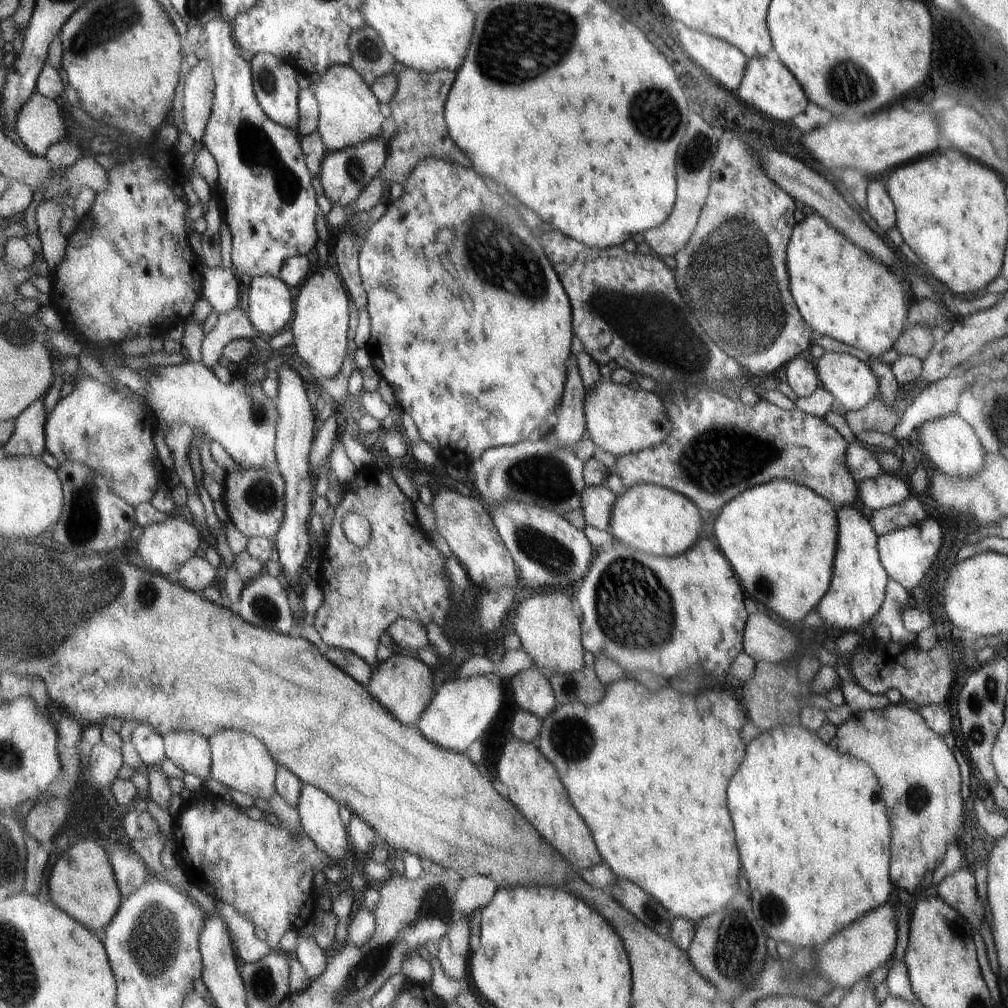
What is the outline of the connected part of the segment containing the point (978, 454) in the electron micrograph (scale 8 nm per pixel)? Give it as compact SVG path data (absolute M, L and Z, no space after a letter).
M946 416L934 422L924 422L915 430L917 441L922 445L925 463L931 467L938 467L948 476L974 476L986 460L986 450L972 426L958 416Z

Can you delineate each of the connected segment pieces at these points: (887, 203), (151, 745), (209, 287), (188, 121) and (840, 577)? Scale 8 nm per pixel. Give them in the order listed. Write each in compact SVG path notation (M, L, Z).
M871 178L867 186L867 208L882 230L896 226L895 206L885 185L878 178Z
M135 722L133 740L142 755L147 768L161 767L164 760L169 758L165 736L160 734L152 724Z
M233 268L206 271L206 298L219 314L230 314L244 297L240 293L241 280Z
M204 59L189 73L185 85L183 112L186 131L194 141L202 142L214 116L216 76L210 60Z
M857 505L836 507L838 540L834 556L832 582L828 592L818 601L816 612L823 624L838 630L858 630L873 622L886 594L889 576L878 554L878 534L868 517Z

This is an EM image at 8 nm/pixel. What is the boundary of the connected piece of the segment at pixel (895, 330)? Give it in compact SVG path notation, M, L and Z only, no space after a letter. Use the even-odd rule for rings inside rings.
M817 213L794 225L788 246L787 266L790 290L804 321L817 334L830 336L844 344L860 348L868 356L878 356L894 348L894 343L904 332L908 310L912 304L909 284L894 276L882 262L868 256L846 236L820 217Z

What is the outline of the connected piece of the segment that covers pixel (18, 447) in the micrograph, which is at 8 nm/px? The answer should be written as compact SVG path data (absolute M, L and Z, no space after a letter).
M44 399L35 402L16 419L16 434L6 444L10 456L34 456L42 458L47 448L47 426L50 418Z

